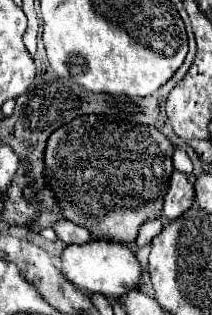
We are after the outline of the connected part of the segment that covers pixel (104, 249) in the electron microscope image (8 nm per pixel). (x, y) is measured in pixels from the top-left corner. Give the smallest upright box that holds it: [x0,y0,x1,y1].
[61,240,143,298]

